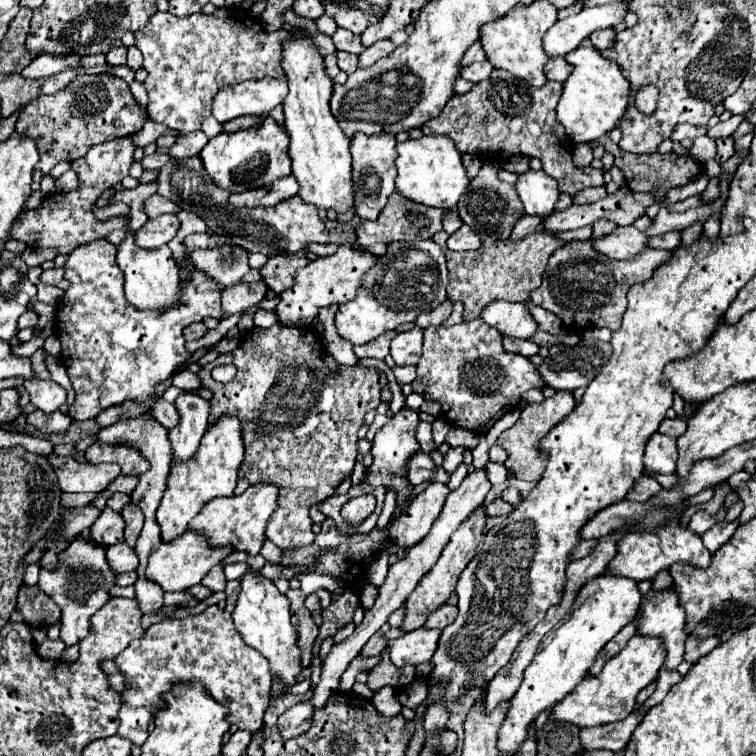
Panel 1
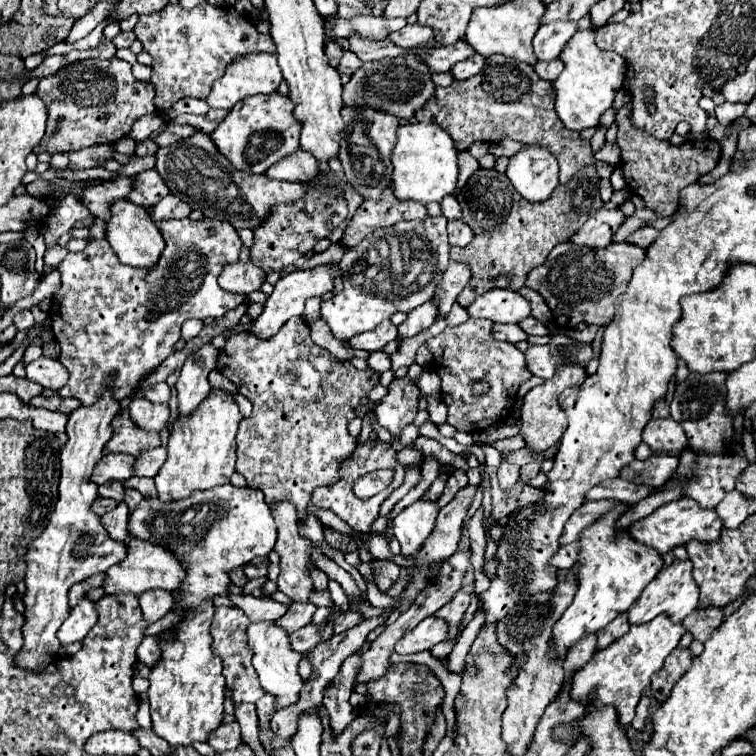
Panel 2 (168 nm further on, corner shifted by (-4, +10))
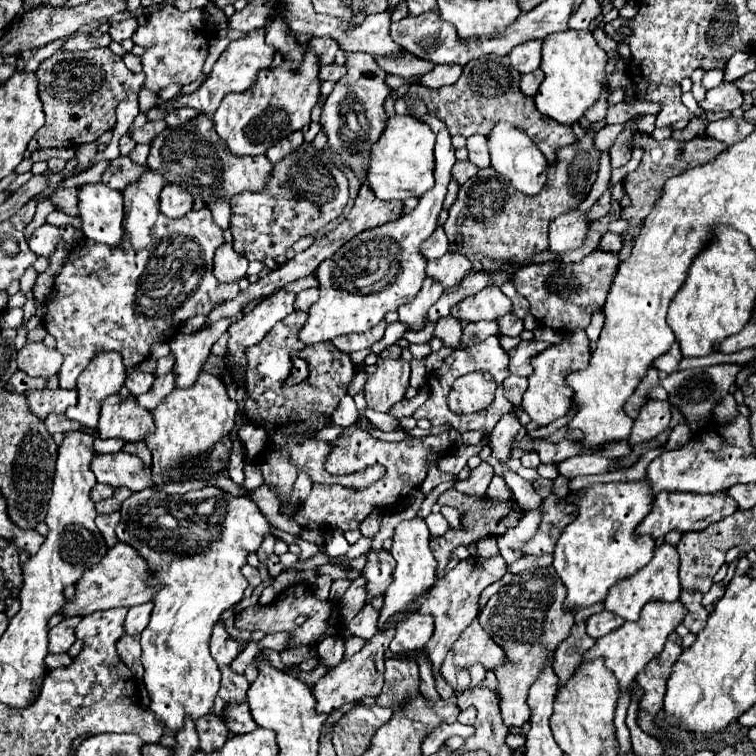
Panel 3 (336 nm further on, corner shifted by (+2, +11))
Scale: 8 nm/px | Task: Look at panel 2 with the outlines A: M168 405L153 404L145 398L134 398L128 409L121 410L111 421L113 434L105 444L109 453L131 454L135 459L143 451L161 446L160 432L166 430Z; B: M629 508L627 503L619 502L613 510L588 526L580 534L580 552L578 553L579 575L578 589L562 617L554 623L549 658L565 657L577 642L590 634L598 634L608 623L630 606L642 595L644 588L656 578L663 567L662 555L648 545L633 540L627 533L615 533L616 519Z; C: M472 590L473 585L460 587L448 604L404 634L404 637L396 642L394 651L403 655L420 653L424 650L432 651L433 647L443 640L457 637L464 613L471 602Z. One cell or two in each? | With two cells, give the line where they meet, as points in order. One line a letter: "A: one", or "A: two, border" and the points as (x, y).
A: two, border (128, 409), (129, 418), (136, 425), (142, 429), (155, 431), (159, 434)
B: one
C: two, border (433, 616), (441, 617), (447, 623), (448, 638)

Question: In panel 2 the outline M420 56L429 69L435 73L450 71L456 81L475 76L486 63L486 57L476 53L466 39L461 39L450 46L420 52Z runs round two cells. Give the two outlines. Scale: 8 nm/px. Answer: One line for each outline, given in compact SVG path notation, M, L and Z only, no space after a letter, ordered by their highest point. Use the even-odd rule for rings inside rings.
M461 39L450 46L442 46L441 48L435 48L435 50L420 52L422 60L435 73L450 71L452 66L473 54L477 53L466 39Z
M479 53L473 54L472 56L462 60L462 62L458 62L452 66L450 72L453 74L456 81L467 80L467 78L478 74L480 70L484 68L485 63L486 57L483 57L482 54Z

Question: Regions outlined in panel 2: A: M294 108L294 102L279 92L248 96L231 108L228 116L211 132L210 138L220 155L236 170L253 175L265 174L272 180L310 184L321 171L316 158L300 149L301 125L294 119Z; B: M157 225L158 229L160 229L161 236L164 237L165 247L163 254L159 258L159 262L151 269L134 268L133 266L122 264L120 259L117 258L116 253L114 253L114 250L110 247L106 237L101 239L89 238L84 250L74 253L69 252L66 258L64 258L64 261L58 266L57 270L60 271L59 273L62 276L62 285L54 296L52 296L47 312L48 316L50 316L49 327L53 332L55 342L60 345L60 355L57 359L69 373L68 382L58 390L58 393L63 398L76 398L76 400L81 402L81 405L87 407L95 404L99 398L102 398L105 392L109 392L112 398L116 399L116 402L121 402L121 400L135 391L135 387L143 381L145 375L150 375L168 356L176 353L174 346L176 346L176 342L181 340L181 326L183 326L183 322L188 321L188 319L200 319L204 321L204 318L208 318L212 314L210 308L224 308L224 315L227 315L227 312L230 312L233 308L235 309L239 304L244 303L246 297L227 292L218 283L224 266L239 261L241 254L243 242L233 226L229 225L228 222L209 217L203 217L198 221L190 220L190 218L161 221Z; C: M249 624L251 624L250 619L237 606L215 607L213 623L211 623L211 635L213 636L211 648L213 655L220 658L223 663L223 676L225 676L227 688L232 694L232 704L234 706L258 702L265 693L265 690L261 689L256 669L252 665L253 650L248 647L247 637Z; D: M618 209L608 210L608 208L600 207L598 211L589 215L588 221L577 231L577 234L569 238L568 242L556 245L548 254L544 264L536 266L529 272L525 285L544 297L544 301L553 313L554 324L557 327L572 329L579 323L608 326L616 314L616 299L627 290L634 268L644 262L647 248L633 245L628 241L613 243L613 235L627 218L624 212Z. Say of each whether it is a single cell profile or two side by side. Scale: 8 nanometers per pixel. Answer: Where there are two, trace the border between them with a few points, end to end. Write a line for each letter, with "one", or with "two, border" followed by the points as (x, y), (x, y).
A: two, border (299, 149), (276, 161), (265, 173)
B: one
C: one
D: two, border (568, 241), (587, 245), (590, 248), (605, 247), (612, 243)

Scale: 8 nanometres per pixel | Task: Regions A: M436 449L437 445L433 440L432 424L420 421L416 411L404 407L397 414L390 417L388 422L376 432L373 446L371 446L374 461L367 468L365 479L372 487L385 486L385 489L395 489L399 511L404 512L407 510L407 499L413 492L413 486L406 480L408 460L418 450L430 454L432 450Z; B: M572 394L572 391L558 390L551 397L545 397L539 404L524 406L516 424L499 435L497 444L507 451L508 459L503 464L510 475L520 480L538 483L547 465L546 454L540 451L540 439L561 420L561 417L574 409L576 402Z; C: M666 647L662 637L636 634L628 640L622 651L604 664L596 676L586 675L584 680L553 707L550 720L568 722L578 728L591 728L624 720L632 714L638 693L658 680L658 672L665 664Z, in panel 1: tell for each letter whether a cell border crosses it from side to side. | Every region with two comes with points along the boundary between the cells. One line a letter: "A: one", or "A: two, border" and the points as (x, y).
A: two, border (420, 421), (415, 427), (414, 432), (414, 437), (420, 449)
B: one
C: one

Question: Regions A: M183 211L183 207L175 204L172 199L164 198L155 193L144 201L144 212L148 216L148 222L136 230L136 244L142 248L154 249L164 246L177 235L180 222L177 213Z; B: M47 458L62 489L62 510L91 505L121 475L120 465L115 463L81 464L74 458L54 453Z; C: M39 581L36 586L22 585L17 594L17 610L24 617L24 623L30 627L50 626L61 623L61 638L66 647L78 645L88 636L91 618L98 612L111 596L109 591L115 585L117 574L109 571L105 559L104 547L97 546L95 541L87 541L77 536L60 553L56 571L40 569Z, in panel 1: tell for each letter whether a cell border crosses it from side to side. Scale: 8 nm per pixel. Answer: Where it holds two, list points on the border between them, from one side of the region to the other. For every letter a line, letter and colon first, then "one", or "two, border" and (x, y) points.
A: two, border (176, 214), (163, 213), (148, 219)
B: two, border (62, 492), (95, 491), (98, 493)
C: two, border (36, 585), (59, 607), (60, 621)

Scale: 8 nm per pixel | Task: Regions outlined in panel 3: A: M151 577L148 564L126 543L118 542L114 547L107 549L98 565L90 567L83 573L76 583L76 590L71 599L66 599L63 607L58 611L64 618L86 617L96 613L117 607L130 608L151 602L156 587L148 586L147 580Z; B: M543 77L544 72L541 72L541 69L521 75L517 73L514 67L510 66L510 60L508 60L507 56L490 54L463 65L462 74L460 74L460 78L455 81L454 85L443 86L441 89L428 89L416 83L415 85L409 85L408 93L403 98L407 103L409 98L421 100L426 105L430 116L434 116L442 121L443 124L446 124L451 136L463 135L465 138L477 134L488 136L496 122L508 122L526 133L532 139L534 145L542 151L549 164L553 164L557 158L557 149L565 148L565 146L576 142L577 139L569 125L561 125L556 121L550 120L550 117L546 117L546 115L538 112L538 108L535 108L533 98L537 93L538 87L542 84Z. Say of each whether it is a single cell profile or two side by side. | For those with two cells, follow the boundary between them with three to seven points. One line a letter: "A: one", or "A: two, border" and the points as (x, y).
A: one
B: two, border (521, 75), (518, 82), (519, 90), (525, 96), (532, 98)

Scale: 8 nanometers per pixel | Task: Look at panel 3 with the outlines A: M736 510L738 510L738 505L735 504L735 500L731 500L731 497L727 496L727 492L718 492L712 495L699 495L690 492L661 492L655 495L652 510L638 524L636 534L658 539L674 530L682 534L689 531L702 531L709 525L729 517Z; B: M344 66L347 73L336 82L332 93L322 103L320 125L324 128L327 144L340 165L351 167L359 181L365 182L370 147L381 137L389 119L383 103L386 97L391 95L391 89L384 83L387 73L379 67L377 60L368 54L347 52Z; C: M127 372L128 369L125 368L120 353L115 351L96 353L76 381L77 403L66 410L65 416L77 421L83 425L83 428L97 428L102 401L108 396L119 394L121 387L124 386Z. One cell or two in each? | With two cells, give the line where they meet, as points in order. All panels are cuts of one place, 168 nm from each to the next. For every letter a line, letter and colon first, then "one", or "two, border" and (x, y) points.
A: one
B: one
C: one

